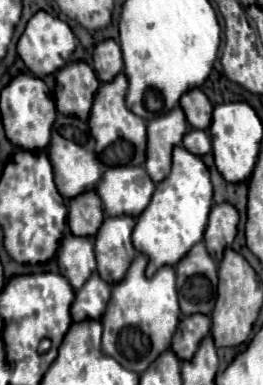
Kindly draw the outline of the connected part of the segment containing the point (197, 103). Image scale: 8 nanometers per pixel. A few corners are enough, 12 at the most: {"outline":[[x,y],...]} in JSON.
{"outline":[[200,89],[182,95],[180,107],[194,129],[208,129],[212,105]]}

